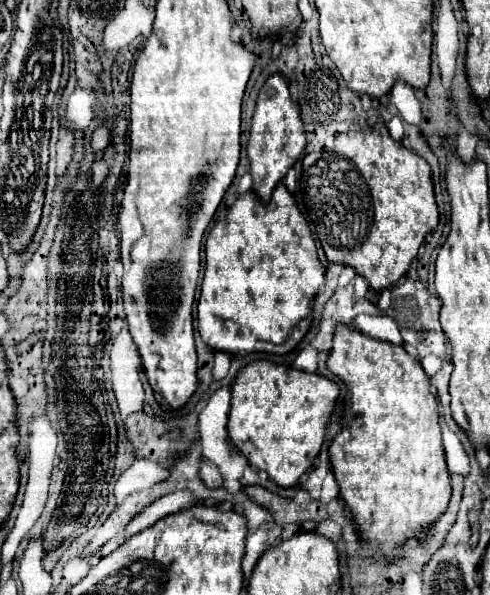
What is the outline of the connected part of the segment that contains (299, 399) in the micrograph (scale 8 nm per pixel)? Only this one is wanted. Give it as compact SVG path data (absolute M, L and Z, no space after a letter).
M267 360L251 361L231 387L229 437L251 467L265 471L279 487L295 487L319 455L337 397L339 387L321 375Z

